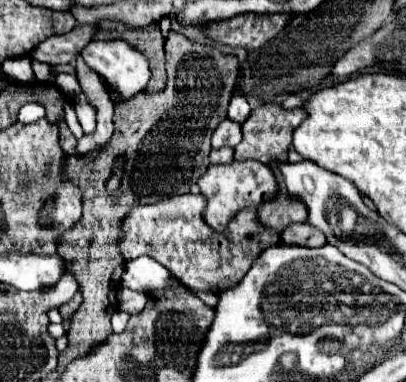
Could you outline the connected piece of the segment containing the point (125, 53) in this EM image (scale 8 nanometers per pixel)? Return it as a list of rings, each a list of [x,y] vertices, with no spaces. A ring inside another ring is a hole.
[[[118,39],[116,41],[90,41],[80,51],[80,55],[90,69],[94,69],[98,75],[102,75],[106,85],[120,91],[120,99],[130,99],[132,95],[140,93],[150,79],[150,67],[148,67],[146,57],[142,53],[138,53],[136,49],[132,49],[126,41],[118,41]]]

